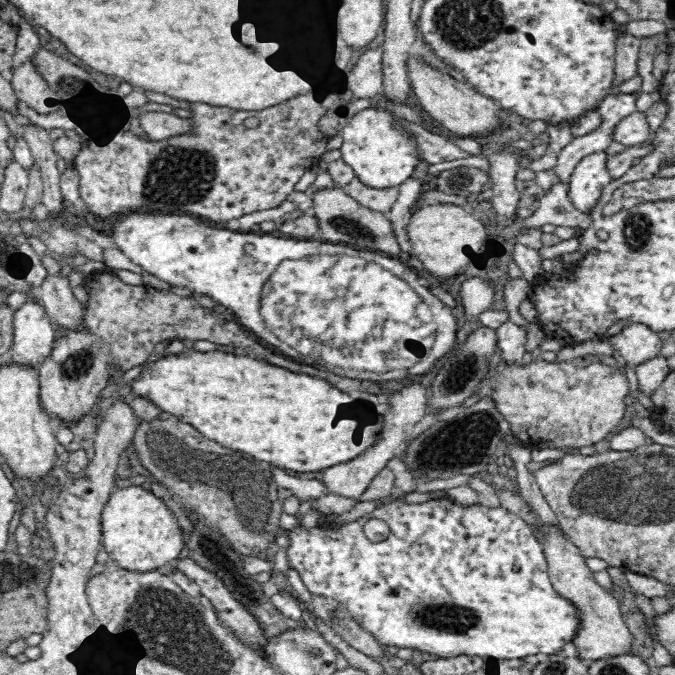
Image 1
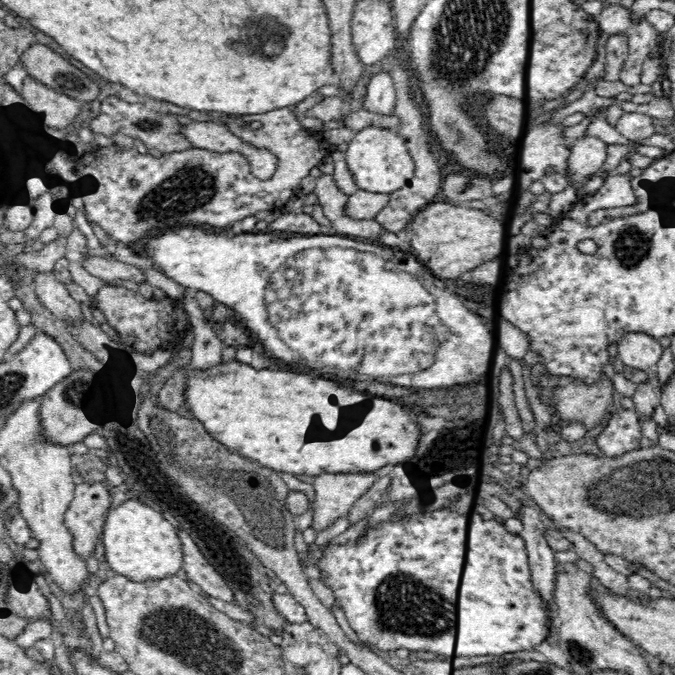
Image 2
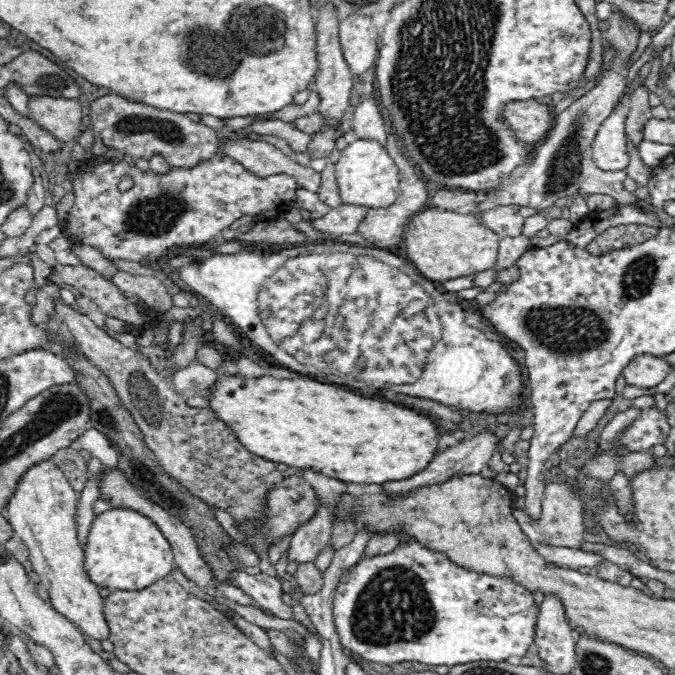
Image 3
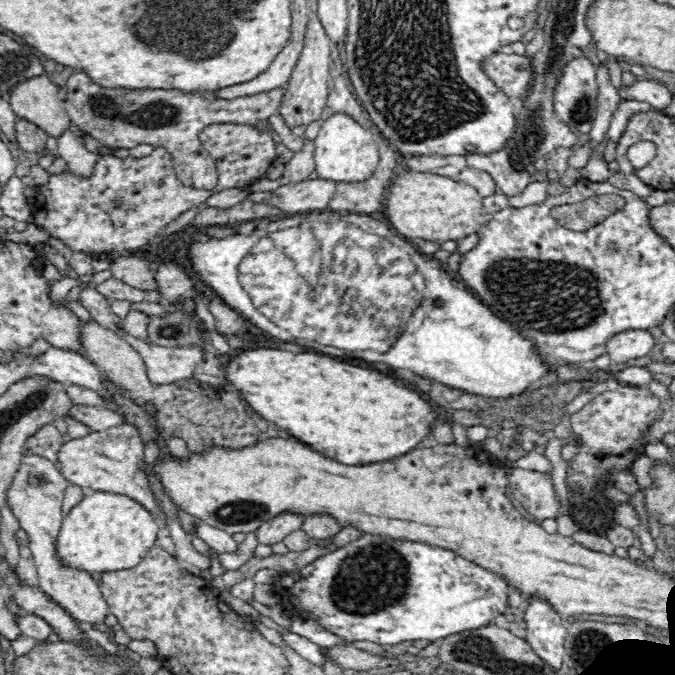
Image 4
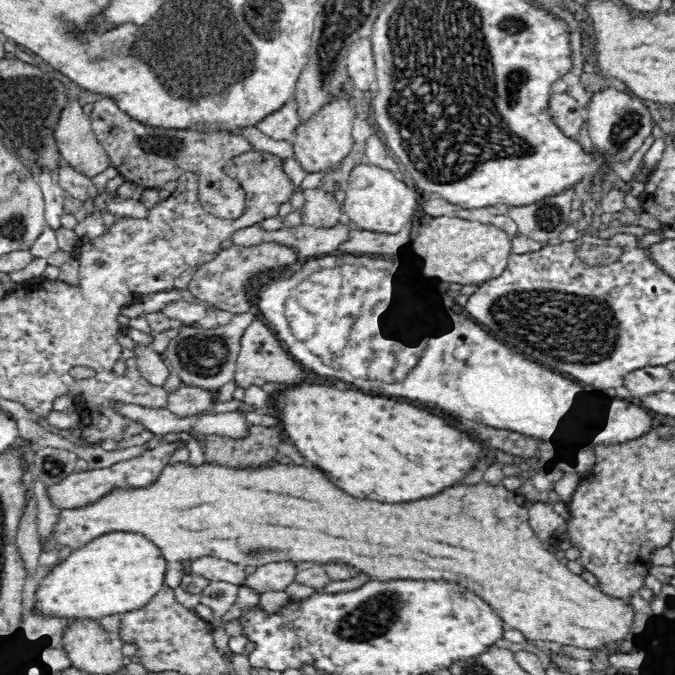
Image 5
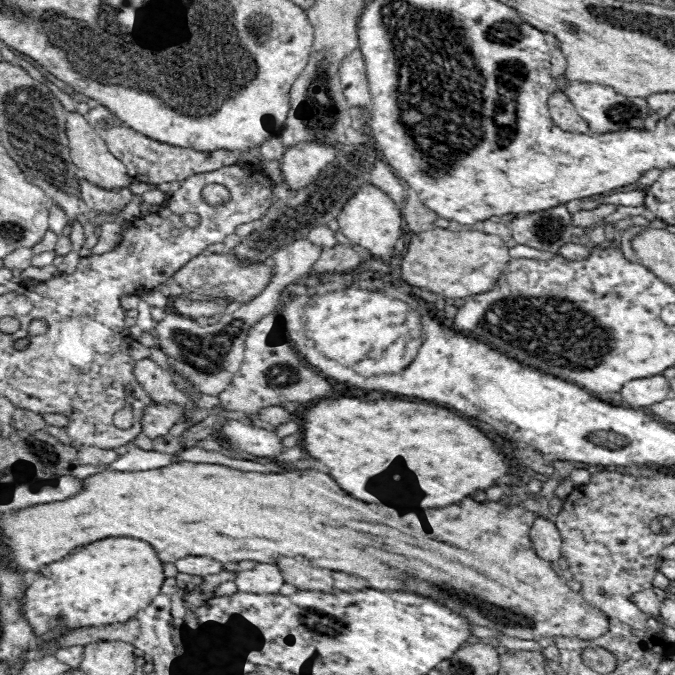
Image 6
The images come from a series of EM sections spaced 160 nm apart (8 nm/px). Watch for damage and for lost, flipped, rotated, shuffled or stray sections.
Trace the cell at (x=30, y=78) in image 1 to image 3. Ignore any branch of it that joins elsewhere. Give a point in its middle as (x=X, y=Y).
(x=61, y=117)

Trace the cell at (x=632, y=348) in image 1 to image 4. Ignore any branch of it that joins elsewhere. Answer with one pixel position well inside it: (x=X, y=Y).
(x=632, y=343)

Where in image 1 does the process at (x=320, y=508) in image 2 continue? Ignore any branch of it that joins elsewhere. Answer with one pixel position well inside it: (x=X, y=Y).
(x=408, y=405)

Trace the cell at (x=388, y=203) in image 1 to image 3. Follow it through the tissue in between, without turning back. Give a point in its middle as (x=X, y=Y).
(x=344, y=220)

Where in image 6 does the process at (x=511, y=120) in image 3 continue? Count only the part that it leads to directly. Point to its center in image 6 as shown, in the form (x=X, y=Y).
(x=560, y=106)

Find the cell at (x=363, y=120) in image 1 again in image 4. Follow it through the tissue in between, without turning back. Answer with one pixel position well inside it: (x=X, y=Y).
(x=344, y=150)

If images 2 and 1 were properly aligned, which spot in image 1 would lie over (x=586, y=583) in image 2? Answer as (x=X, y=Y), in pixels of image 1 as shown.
(x=593, y=585)

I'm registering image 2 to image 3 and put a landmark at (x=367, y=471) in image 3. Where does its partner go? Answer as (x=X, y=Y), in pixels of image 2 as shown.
(x=372, y=470)

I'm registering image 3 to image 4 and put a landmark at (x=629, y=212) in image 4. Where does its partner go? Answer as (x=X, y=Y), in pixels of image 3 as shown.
(x=656, y=250)

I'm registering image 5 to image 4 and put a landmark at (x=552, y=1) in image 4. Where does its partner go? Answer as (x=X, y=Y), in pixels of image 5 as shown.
(x=599, y=45)

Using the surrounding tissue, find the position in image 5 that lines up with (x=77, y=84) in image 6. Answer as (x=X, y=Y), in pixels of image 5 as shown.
(x=79, y=82)

